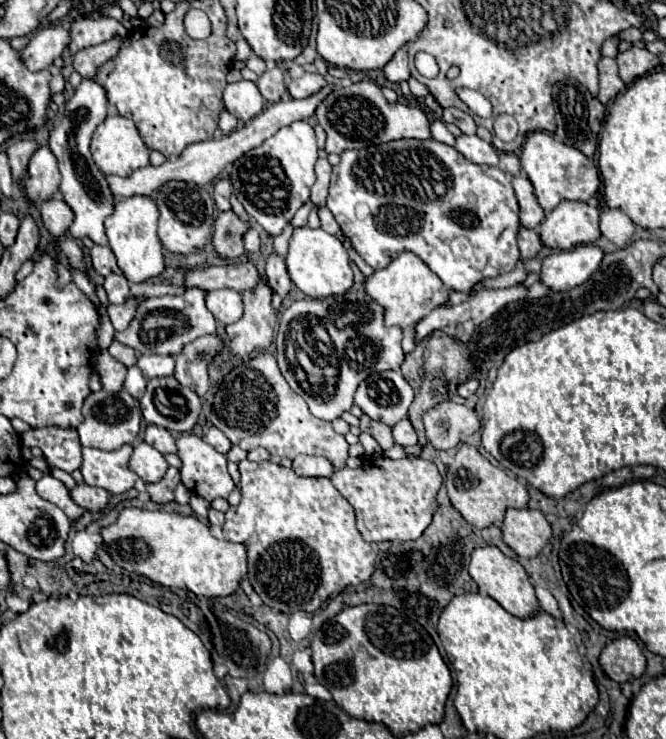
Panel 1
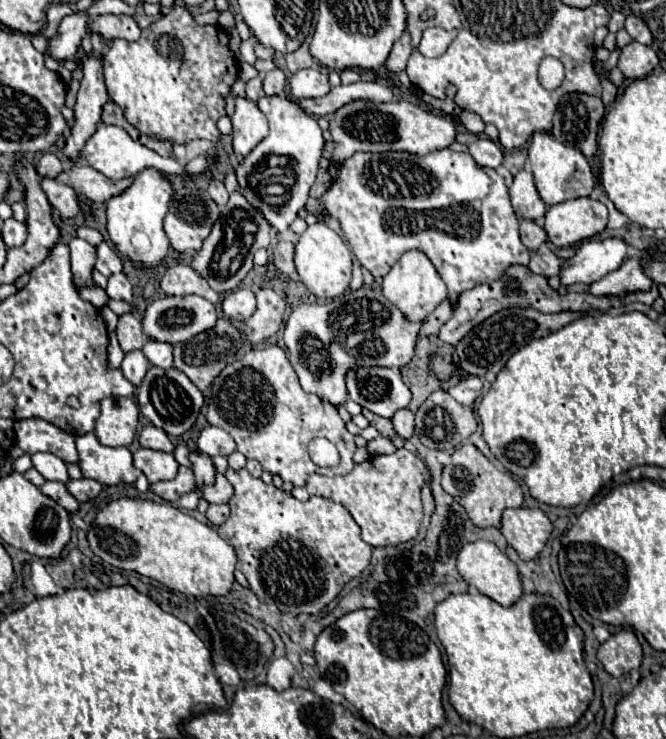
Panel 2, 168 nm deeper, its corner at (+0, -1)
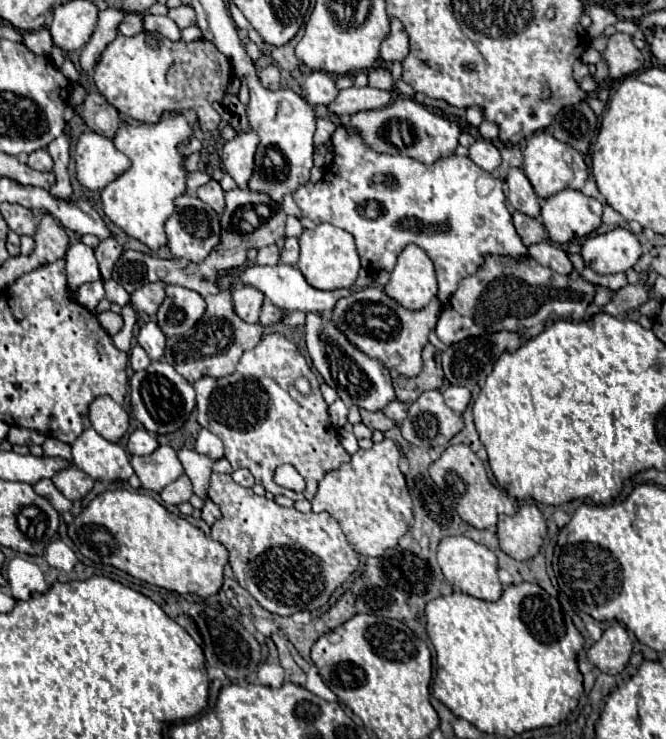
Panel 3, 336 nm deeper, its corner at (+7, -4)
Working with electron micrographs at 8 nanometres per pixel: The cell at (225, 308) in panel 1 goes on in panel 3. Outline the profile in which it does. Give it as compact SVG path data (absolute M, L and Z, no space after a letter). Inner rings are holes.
M237 287L233 291L233 309L247 323L259 321L259 311L263 305L263 295L255 287Z

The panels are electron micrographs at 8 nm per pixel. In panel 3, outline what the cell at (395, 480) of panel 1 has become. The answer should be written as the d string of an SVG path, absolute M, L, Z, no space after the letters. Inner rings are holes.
M383 439L381 443L375 443L371 449L359 449L355 455L351 455L351 461L349 461L349 463L341 465L341 467L335 469L335 471L329 471L329 473L319 481L319 489L317 489L317 493L315 493L315 497L313 497L313 501L311 501L311 503L313 503L313 511L315 511L315 513L319 513L319 511L331 513L331 515L339 521L339 525L341 525L341 529L343 529L343 533L345 533L349 545L351 545L359 555L365 555L365 557L381 557L387 549L395 547L395 545L399 543L399 539L401 539L401 537L409 531L409 527L411 527L411 521L413 521L411 497L409 497L409 491L407 491L405 477L403 477L403 473L401 473L401 469L399 469L399 459L401 459L401 455L399 455L399 449L395 447L395 443L393 443L391 439Z

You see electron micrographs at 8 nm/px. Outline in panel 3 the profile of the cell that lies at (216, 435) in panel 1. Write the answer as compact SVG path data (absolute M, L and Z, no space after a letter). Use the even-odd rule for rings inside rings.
M201 429L199 437L197 437L197 443L195 443L195 451L203 453L203 455L209 455L215 461L215 459L223 457L223 443L209 429Z

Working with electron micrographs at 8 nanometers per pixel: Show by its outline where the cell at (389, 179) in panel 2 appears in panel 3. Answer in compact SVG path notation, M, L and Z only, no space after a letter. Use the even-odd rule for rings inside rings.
M343 129L333 133L333 145L335 159L325 169L323 179L319 183L309 181L307 185L299 187L293 197L303 215L311 221L333 223L335 227L341 227L353 235L363 269L393 271L399 253L413 243L421 247L433 261L439 283L437 299L445 305L453 291L457 291L459 281L477 273L477 267L485 263L485 255L509 255L513 259L527 255L527 247L521 243L505 207L503 183L479 169L469 157L449 155L437 163L425 165L405 155L395 157L387 153L375 153L363 145L359 135L347 133Z

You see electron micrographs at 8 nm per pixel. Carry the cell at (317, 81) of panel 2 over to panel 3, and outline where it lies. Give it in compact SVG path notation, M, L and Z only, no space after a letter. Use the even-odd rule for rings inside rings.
M313 71L301 83L301 91L309 105L329 105L339 93L333 79L323 71Z

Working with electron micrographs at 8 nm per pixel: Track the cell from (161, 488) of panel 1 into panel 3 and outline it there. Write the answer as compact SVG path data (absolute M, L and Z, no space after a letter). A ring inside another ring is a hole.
M181 475L171 485L167 485L159 495L161 495L161 499L163 499L165 505L179 505L183 501L189 501L189 497L193 495L189 477L187 475Z

